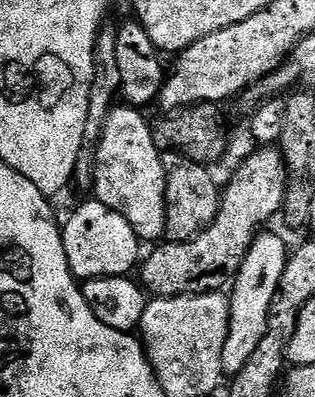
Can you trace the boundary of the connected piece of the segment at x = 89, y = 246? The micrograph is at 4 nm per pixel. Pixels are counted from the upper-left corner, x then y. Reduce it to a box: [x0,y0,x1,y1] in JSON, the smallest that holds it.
[62,200,141,279]

